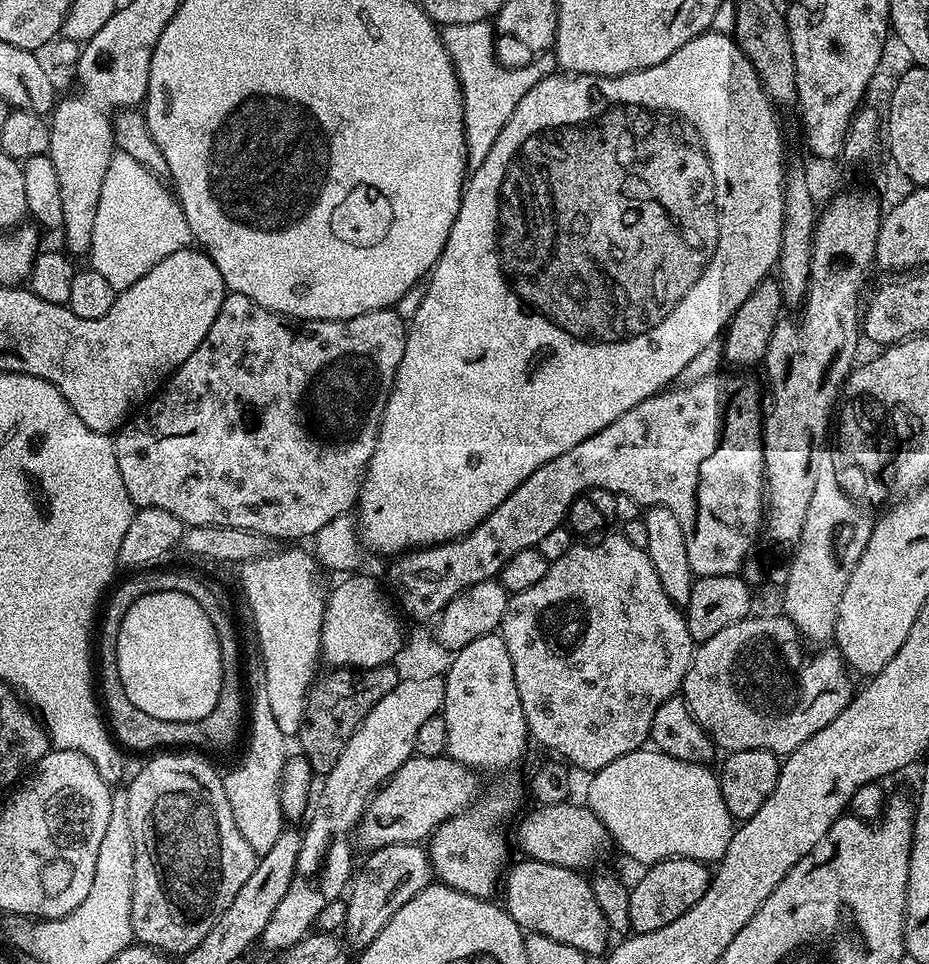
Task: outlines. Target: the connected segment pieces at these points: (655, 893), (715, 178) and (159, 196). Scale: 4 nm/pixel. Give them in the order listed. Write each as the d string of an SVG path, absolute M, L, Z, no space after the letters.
M675 856L669 860L659 860L643 869L640 881L630 888L630 926L632 932L653 932L670 926L674 918L682 918L690 906L694 906L706 894L710 879L710 868L703 860L691 860Z
M711 30L695 36L690 42L686 42L686 46L678 46L678 50L674 50L674 54L666 58L666 62L658 62L658 66L650 66L637 72L627 72L621 76L547 76L542 78L542 82L538 82L538 86L534 86L534 90L530 90L530 94L526 94L526 98L522 98L522 102L518 102L518 106L514 106L514 114L510 114L510 122L502 126L502 134L498 134L494 146L490 146L490 154L486 154L482 166L471 169L467 177L464 193L460 195L460 209L450 230L450 238L446 238L446 246L442 250L440 260L427 277L428 289L407 325L406 350L402 350L402 362L398 362L398 374L394 378L394 386L390 390L380 419L380 433L376 436L374 454L368 463L367 472L364 473L364 482L360 485L358 531L360 542L369 553L381 552L382 555L388 556L387 558L392 558L414 548L431 548L433 544L445 544L447 540L456 540L466 535L470 530L474 530L474 526L481 524L495 508L502 506L502 502L506 502L506 498L510 498L510 494L514 494L514 490L518 490L518 486L522 486L522 482L526 482L526 478L530 478L530 474L534 474L538 466L546 466L546 462L566 454L566 450L574 450L574 446L610 426L610 422L626 414L626 410L638 406L638 402L665 391L682 374L686 362L693 361L693 357L703 347L721 337L738 306L742 306L742 302L750 298L750 294L761 282L769 279L771 272L768 271L777 267L780 258L786 163L784 164L784 132L776 121L774 111L776 110L764 93L754 66L748 61L746 54L742 54L735 39L731 35Z
M116 152L102 182L98 214L94 214L91 271L102 274L110 286L123 290L154 270L162 258L170 258L170 254L192 243L192 231L169 185L146 166L134 162L130 154Z

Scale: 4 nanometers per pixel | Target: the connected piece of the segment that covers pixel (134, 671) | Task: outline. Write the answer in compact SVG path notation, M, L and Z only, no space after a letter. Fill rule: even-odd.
M181 592L146 594L142 598L138 598L138 602L134 602L128 607L126 614L122 618L122 626L118 630L116 665L118 666L120 681L126 690L126 698L130 698L130 702L134 702L134 706L138 706L138 710L150 714L150 718L162 718L170 722L194 722L206 718L206 714L210 714L210 710L214 710L224 685L224 671L222 670L222 658L218 646L218 634L214 634L214 626L210 622L210 618L206 618L206 610L202 610L202 606L198 606L198 602L194 602L194 598L190 598Z

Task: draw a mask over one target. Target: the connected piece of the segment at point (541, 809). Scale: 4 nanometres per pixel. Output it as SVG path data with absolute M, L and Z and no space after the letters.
M583 803L572 804L541 804L533 807L533 812L528 812L520 820L520 825L516 828L516 840L520 843L523 855L530 860L538 862L550 862L550 866L562 866L563 868L575 868L577 870L588 870L591 864L596 864L610 849L610 837L606 826L593 812Z

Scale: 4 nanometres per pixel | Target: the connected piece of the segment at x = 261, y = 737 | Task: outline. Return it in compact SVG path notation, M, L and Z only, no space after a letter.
M251 621L240 626L242 653L242 674L250 697L248 727L250 738L240 764L223 777L223 789L229 799L239 833L242 834L257 857L265 856L277 842L286 826L286 817L281 810L280 783L281 771L288 757L288 738L278 729L278 722L271 713L270 701L266 691L266 666L262 658L257 630Z

